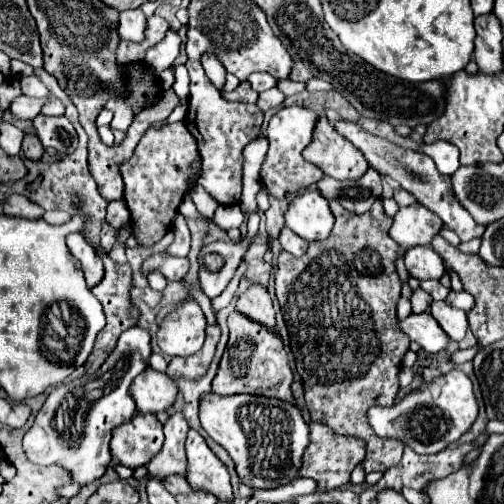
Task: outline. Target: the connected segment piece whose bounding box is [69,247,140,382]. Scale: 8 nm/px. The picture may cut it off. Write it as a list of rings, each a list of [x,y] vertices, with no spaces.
[[[98,247],[98,249],[96,249],[96,253],[98,253],[98,257],[104,261],[106,275],[104,275],[102,283],[98,283],[98,285],[92,289],[92,293],[96,295],[96,299],[98,299],[98,301],[102,303],[102,307],[104,307],[106,325],[102,327],[102,333],[98,333],[96,343],[94,343],[94,348],[86,363],[82,367],[76,368],[73,373],[69,375],[69,382],[82,377],[85,374],[88,375],[98,371],[107,359],[108,355],[110,355],[110,351],[114,349],[114,345],[116,345],[116,341],[118,341],[120,333],[122,333],[122,331],[126,331],[128,327],[136,325],[136,323],[138,323],[138,319],[140,319],[140,311],[136,309],[136,305],[134,305],[134,303],[132,303],[132,299],[130,299],[130,289],[132,289],[132,271],[130,271],[130,263],[120,265],[120,263],[112,261],[112,259],[110,259],[110,255],[108,255],[108,251],[106,251],[104,247]]]

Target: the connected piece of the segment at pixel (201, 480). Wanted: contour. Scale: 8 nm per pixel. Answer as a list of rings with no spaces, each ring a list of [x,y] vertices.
[[[190,429],[186,439],[186,455],[188,455],[188,481],[194,489],[206,489],[214,493],[218,499],[232,499],[230,475],[224,463],[210,451],[204,437]]]

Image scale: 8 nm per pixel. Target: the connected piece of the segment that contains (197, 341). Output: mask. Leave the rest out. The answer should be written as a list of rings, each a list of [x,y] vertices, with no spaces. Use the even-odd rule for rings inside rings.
[[[188,301],[160,323],[158,345],[171,357],[192,355],[205,341],[205,328],[204,311],[196,301]]]

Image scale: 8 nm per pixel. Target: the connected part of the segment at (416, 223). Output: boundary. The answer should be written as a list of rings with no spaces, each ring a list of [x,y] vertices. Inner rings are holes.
[[[412,203],[394,215],[390,237],[404,249],[410,249],[418,245],[430,245],[442,227],[444,223],[432,211],[420,203]]]

